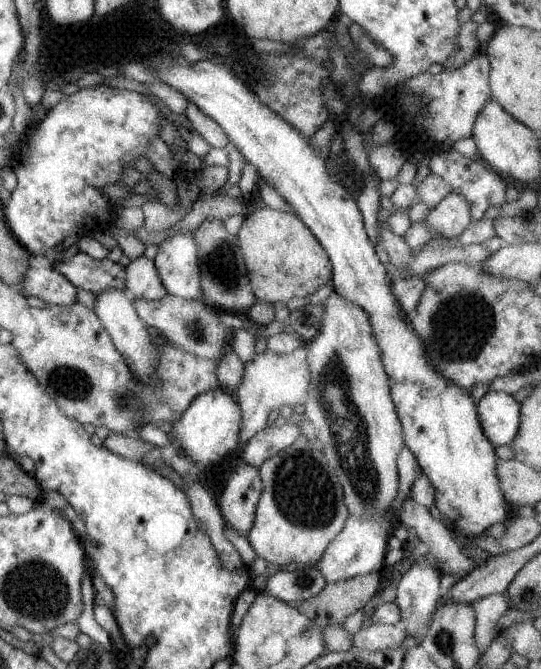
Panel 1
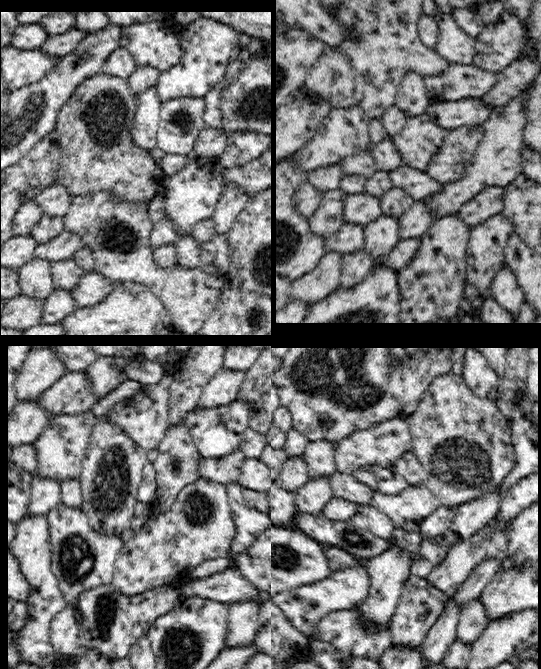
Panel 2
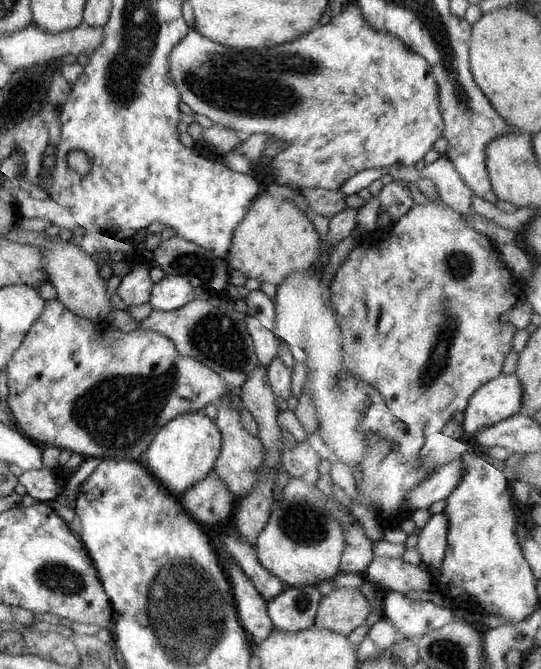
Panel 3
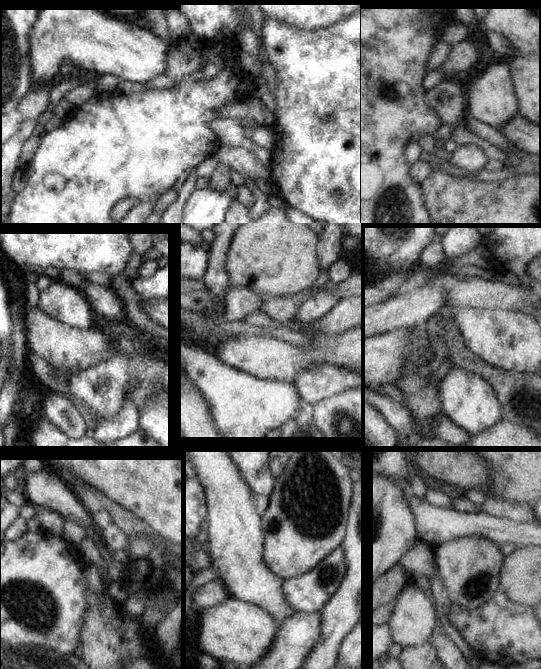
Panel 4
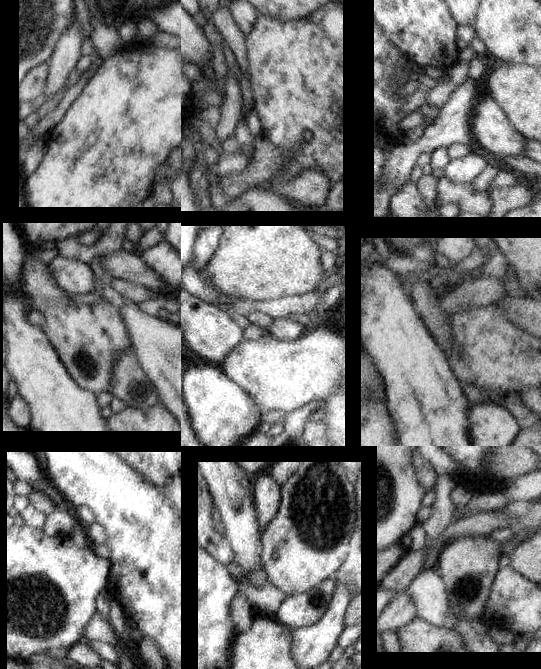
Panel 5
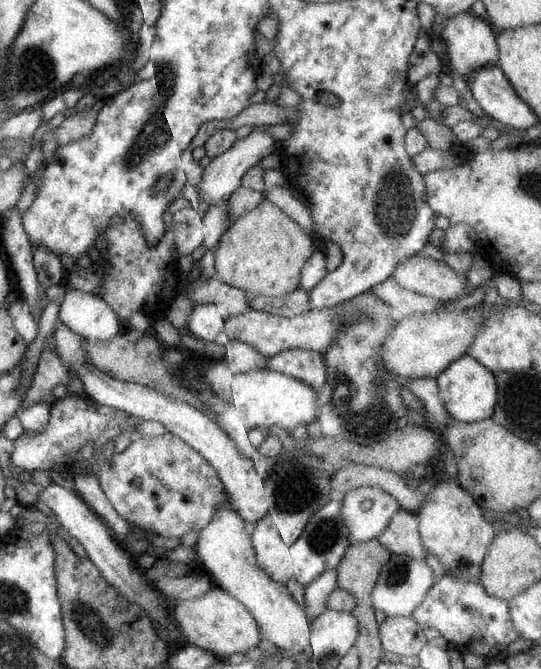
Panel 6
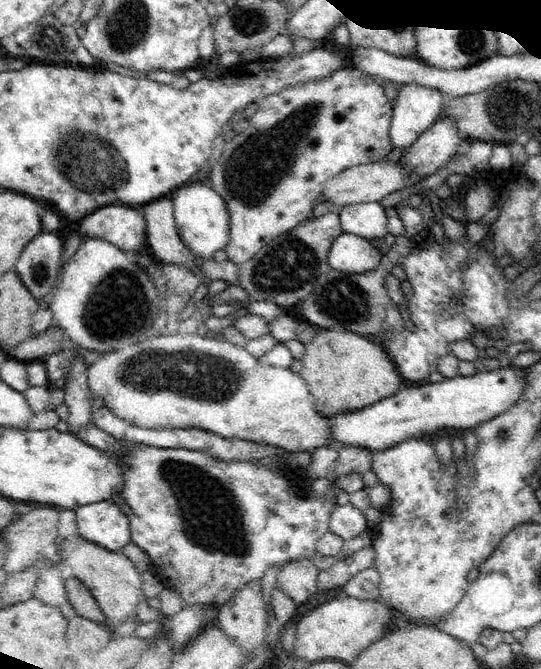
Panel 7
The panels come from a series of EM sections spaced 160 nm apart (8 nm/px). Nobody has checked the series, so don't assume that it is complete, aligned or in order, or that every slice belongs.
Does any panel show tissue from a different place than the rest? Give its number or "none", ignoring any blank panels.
2

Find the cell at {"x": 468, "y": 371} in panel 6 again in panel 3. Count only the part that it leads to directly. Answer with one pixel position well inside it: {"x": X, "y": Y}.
{"x": 500, "y": 398}

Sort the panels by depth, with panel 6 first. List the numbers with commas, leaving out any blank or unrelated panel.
6, 4, 5, 1, 7, 3

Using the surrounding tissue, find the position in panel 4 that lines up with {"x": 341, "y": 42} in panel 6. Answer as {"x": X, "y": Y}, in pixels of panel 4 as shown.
{"x": 348, "y": 61}

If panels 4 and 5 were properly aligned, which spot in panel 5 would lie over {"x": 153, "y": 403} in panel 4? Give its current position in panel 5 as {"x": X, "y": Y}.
{"x": 165, "y": 364}

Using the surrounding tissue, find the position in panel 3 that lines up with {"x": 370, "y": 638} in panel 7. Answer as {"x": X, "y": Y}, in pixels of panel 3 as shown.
{"x": 498, "y": 121}

